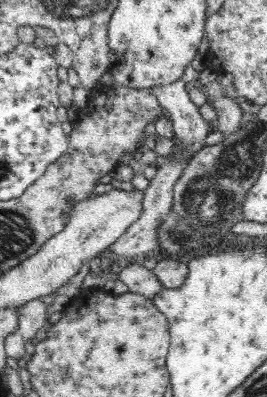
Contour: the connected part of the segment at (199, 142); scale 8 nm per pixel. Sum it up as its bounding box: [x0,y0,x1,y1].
[152,80,214,161]

